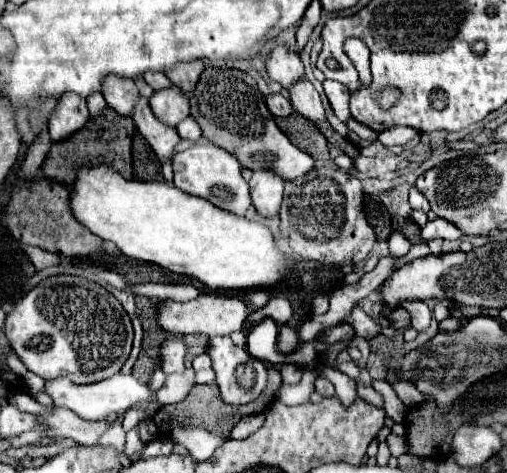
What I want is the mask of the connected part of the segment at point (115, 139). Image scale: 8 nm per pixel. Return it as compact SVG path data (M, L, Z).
M107 106L99 116L91 118L85 124L85 128L77 130L75 134L71 134L65 140L59 140L59 142L51 144L47 160L43 162L43 168L41 168L43 174L47 178L71 188L79 168L97 166L97 164L103 162L103 164L109 164L111 168L115 168L121 176L131 178L131 140L133 140L133 136L125 126L135 126L135 124L129 116L115 114L115 110Z

